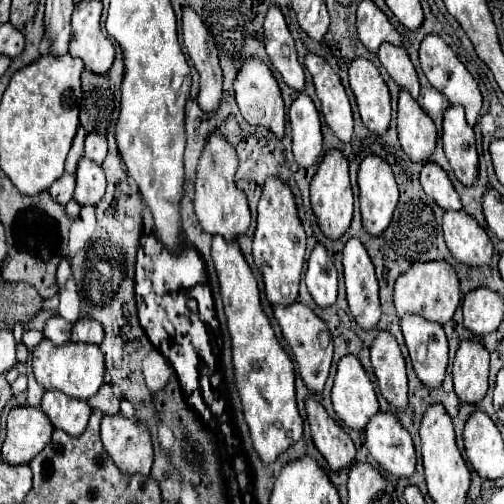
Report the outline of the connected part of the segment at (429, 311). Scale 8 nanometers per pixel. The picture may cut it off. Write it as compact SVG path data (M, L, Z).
M446 261L414 263L406 273L402 273L396 279L394 305L396 305L398 317L406 313L414 313L436 323L450 321L454 311L460 305L460 281L458 281L458 275L454 273L454 267Z

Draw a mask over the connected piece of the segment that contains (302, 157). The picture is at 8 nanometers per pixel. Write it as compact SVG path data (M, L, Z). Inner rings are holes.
M298 93L288 111L288 121L292 129L292 149L294 159L300 167L310 167L322 153L322 131L320 115L306 93Z

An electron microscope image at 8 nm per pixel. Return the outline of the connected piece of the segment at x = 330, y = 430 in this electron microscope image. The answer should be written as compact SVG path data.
M316 395L306 397L306 413L312 429L312 439L322 457L328 461L328 465L338 471L344 465L350 465L354 461L356 449L348 435L348 431L338 425L322 407L322 403L316 399Z

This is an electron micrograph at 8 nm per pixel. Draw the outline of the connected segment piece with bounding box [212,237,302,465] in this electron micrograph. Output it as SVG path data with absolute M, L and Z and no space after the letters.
M224 237L212 239L212 261L220 281L220 293L224 301L228 331L232 337L232 355L236 369L236 385L244 405L244 417L250 427L252 443L260 459L268 465L276 457L302 437L302 417L296 407L294 391L294 365L288 353L278 343L270 319L260 303L258 281L248 267L238 241L230 245Z

